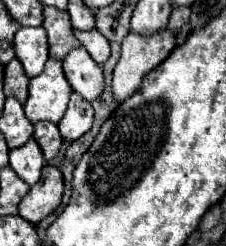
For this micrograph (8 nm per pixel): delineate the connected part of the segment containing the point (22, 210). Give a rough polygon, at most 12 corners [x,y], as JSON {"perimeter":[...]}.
{"perimeter":[[55,166],[31,186],[19,216],[31,224],[49,216],[63,194]]}

